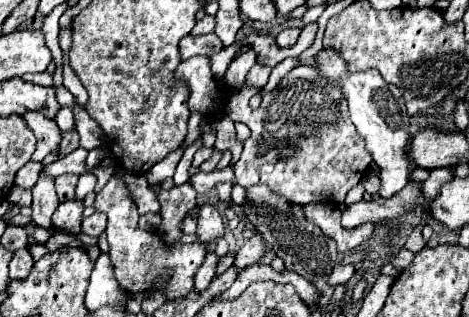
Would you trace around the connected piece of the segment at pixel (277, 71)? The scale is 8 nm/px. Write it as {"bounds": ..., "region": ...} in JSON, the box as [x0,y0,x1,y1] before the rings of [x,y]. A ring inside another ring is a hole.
{"bounds":[259,57,316,96],"region":[[[288,57],[282,62],[278,63],[276,67],[272,69],[270,78],[267,84],[260,89],[259,94],[264,96],[268,92],[271,92],[278,86],[280,80],[290,72],[293,68],[298,65],[308,65],[313,66],[316,64],[316,60],[314,57],[309,57],[307,60],[300,60],[299,57]]]}

